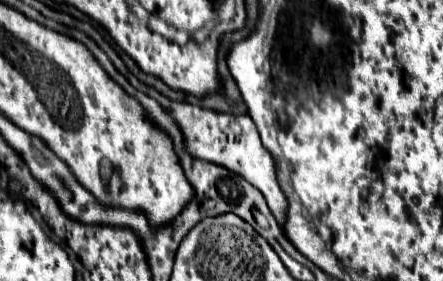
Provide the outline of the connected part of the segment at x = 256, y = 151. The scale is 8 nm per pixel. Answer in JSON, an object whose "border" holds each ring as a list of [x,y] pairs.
{"border":[[[95,36],[95,40],[97,40],[97,42],[101,44],[101,48],[109,54],[109,58],[111,58],[111,62],[117,66],[117,70],[119,70],[137,90],[141,90],[141,92],[153,96],[165,110],[169,110],[169,112],[175,116],[175,122],[183,134],[185,134],[185,138],[187,138],[187,148],[189,148],[189,152],[191,152],[193,156],[197,156],[197,158],[201,158],[201,160],[207,160],[207,162],[213,162],[213,164],[219,164],[219,166],[225,166],[225,168],[229,168],[231,172],[235,172],[235,174],[243,176],[245,180],[249,180],[253,186],[257,186],[257,188],[263,192],[263,196],[265,196],[265,200],[267,200],[271,212],[275,214],[277,222],[283,226],[283,222],[285,222],[285,210],[287,210],[287,200],[285,200],[285,196],[283,196],[283,192],[281,192],[281,188],[279,188],[277,176],[275,176],[275,162],[273,162],[273,156],[263,148],[261,138],[259,138],[259,132],[257,132],[257,128],[255,128],[255,124],[253,124],[253,120],[251,120],[249,116],[235,116],[235,114],[227,114],[227,112],[215,112],[215,110],[207,110],[207,108],[201,108],[201,106],[191,106],[191,108],[187,108],[187,104],[185,104],[183,112],[175,112],[175,102],[173,102],[173,100],[169,100],[169,98],[163,96],[161,92],[157,92],[157,90],[145,86],[143,82],[139,82],[139,80],[127,70],[127,66],[125,66],[123,60],[119,58],[119,54],[113,50],[113,46],[109,46],[107,42],[103,42],[103,40],[97,38],[97,36]]]}

